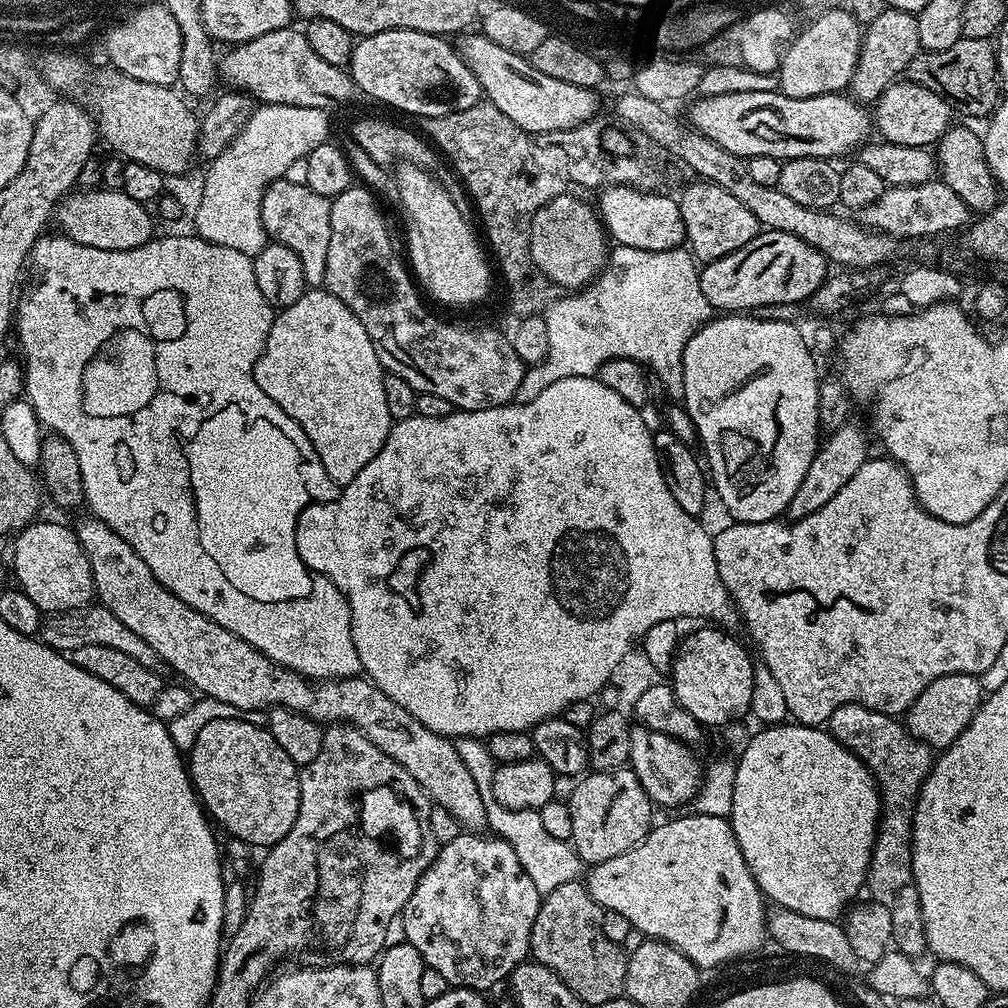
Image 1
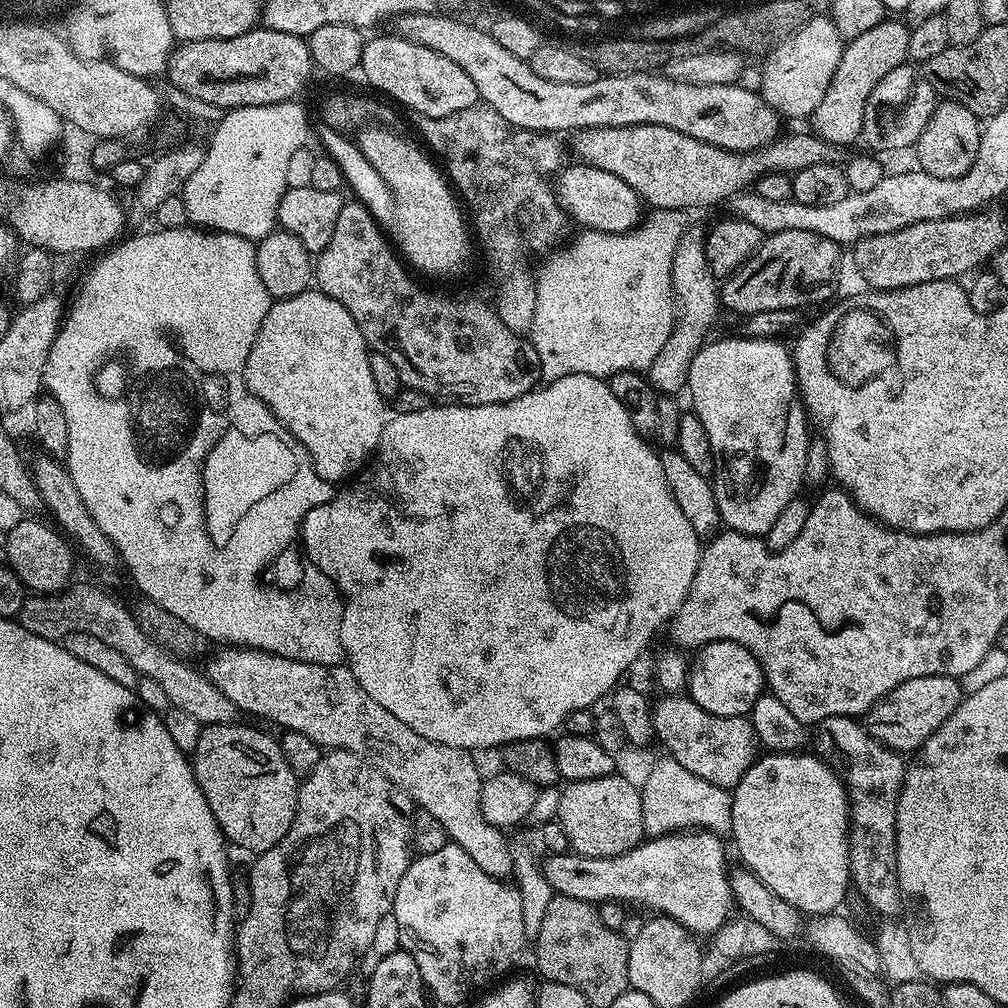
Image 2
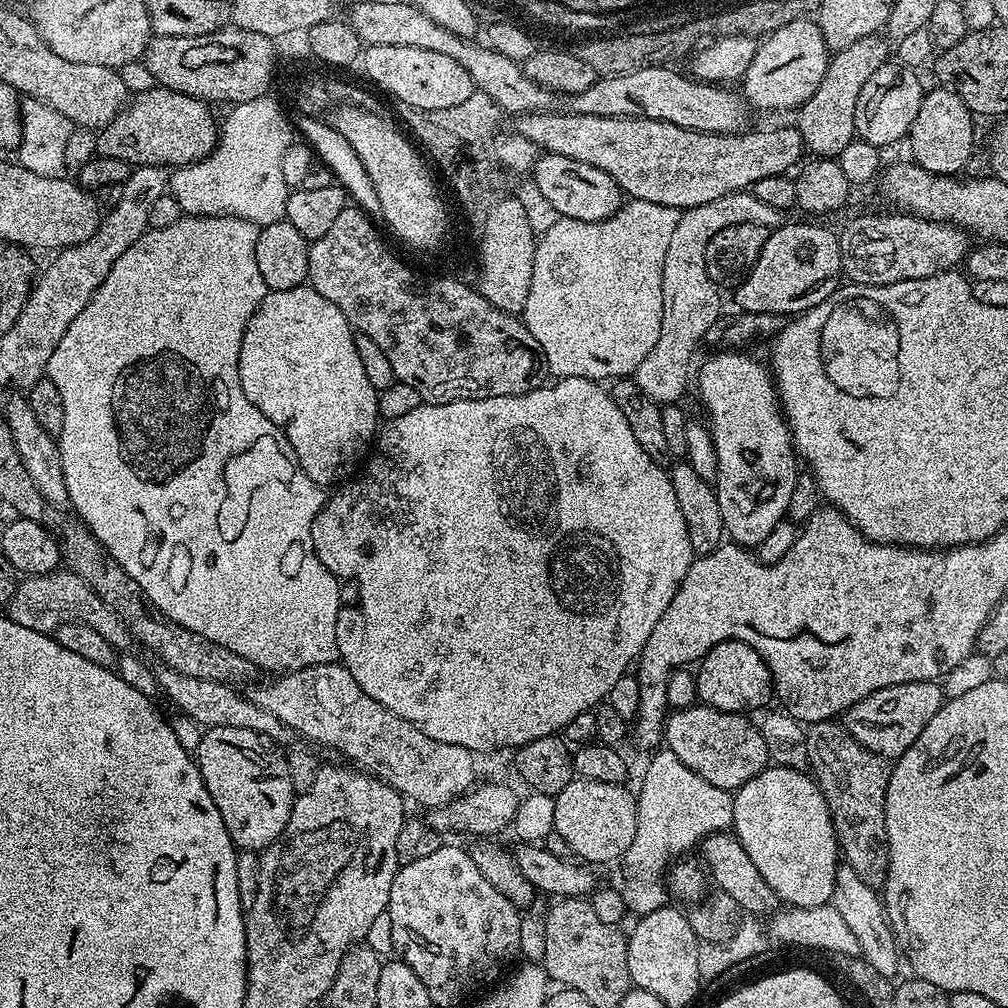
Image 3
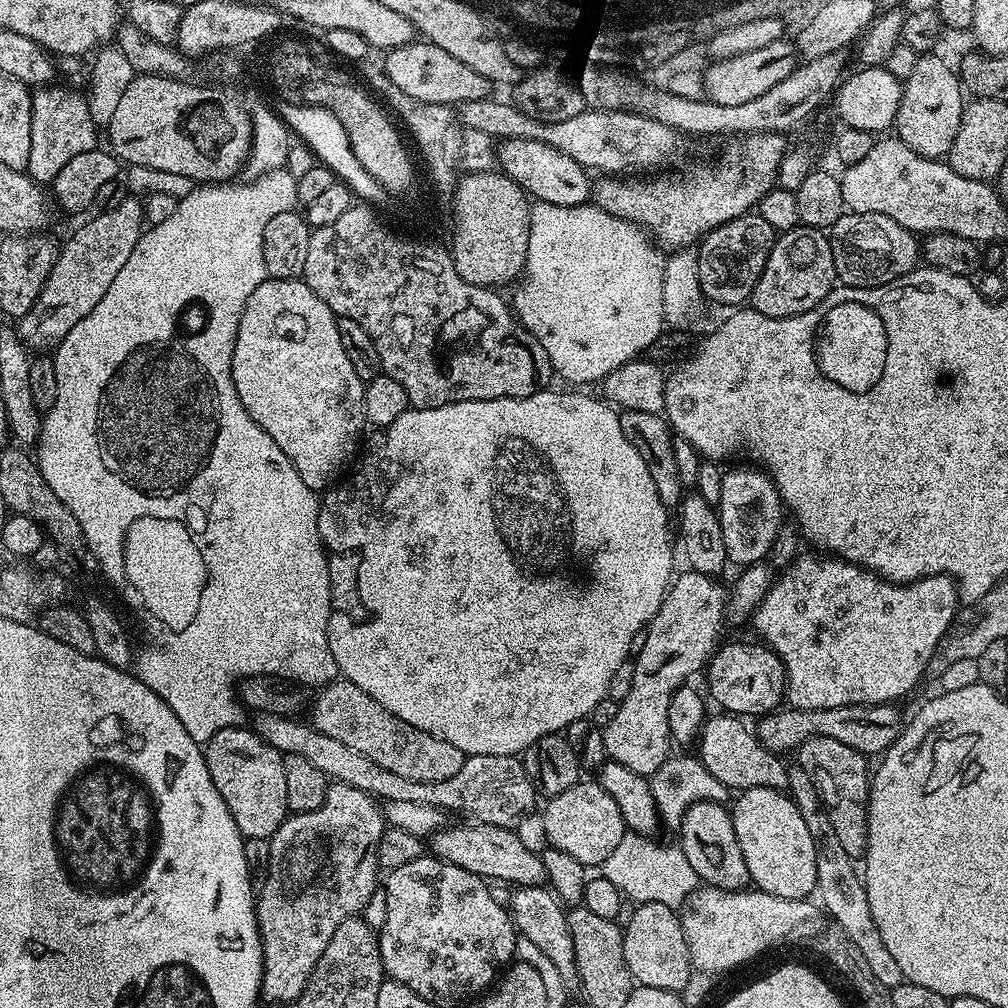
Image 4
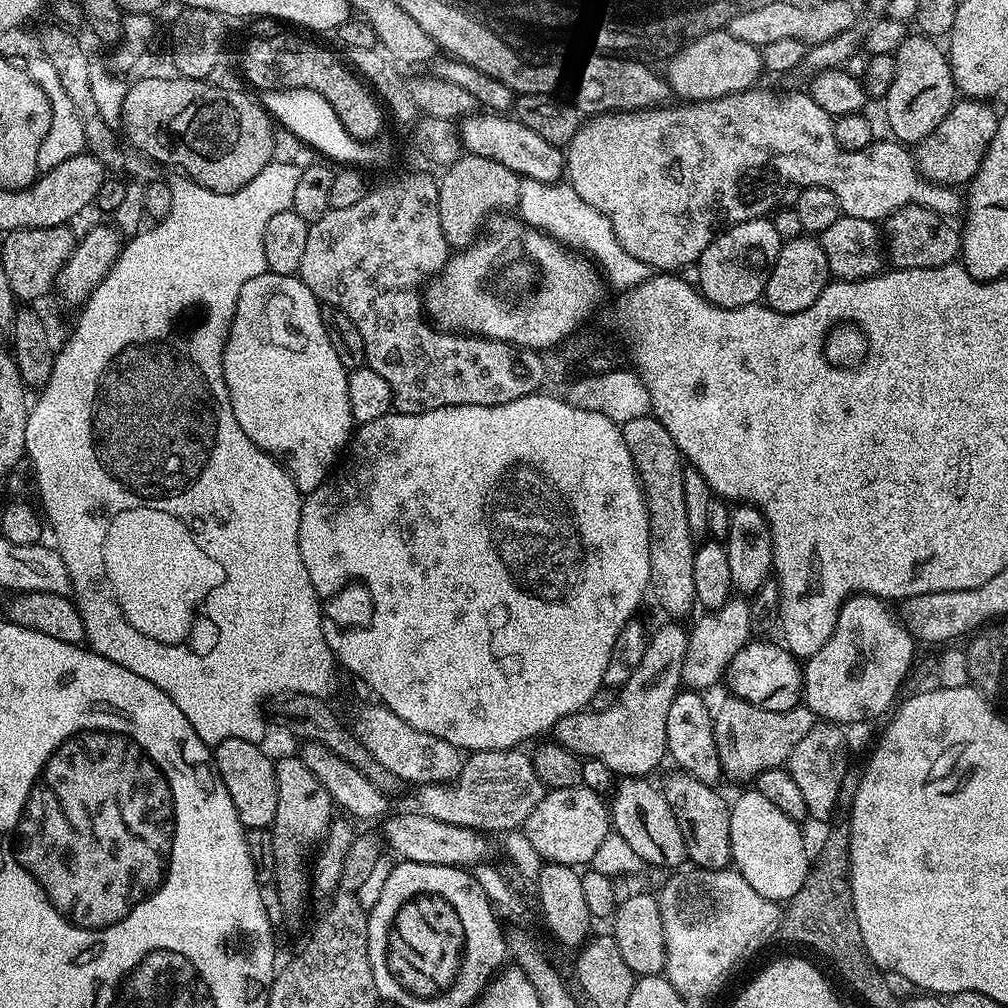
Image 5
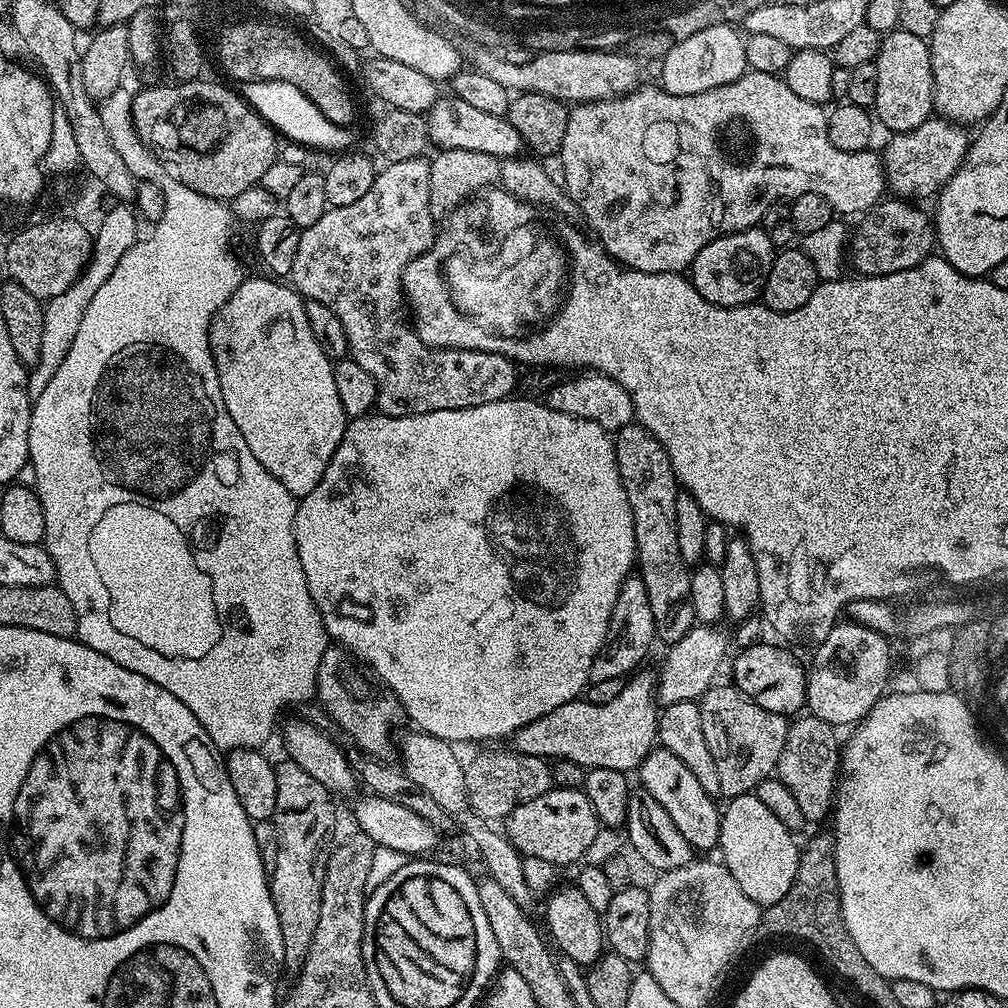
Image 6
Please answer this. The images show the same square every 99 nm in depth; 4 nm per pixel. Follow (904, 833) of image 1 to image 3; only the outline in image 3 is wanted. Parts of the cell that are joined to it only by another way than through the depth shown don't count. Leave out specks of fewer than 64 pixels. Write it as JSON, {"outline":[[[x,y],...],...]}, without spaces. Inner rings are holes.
{"outline":[[[820,720],[816,724],[811,725],[807,729],[804,737],[806,742],[806,750],[808,751],[808,768],[811,775],[814,777],[817,784],[819,784],[822,794],[828,803],[828,809],[832,815],[832,825],[836,831],[836,843],[839,844],[842,853],[843,863],[850,866],[850,870],[854,870],[854,874],[858,874],[858,878],[862,878],[862,882],[866,882],[866,886],[875,888],[877,890],[883,889],[884,879],[888,873],[888,843],[886,842],[886,786],[888,785],[888,773],[890,771],[889,765],[886,763],[883,756],[874,754],[870,750],[866,750],[866,746],[862,746],[858,742],[854,742],[854,738],[850,738],[850,734],[839,723],[832,720]]]}

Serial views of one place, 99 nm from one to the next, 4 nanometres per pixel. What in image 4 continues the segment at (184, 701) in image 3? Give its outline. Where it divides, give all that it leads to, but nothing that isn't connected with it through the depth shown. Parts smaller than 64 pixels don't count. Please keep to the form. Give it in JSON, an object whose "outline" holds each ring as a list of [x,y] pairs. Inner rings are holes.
{"outline":[[[265,712],[259,713],[255,719],[257,719],[256,724],[254,723],[255,732],[284,756],[306,758],[316,769],[322,770],[322,774],[326,774],[329,781],[354,786],[358,790],[376,797],[377,801],[380,802],[393,800],[394,802],[433,804],[444,809],[445,813],[448,814],[465,812],[468,815],[465,817],[471,818],[478,824],[489,824],[490,826],[502,826],[511,829],[515,829],[519,821],[536,808],[538,793],[526,774],[524,762],[520,756],[470,756],[465,759],[462,770],[458,770],[458,774],[454,774],[454,778],[446,778],[437,784],[427,784],[426,782],[418,782],[414,778],[402,778],[402,774],[390,774],[390,770],[378,766],[378,762],[366,758],[366,754],[362,754],[359,750],[346,746],[346,742],[338,742],[338,738],[330,738],[330,734],[322,734],[316,728],[313,728],[311,723],[304,721],[303,724],[303,719],[266,714]]]}

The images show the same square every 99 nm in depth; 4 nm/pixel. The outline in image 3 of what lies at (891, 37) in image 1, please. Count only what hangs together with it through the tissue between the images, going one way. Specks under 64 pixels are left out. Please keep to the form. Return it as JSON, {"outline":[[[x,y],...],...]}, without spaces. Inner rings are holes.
{"outline":[[[877,35],[859,39],[845,50],[831,55],[818,90],[797,111],[798,118],[794,120],[805,149],[811,155],[823,159],[839,157],[842,150],[855,139],[854,110],[858,94],[870,75],[874,74],[879,66],[887,63],[889,56],[890,48],[887,41]]]}

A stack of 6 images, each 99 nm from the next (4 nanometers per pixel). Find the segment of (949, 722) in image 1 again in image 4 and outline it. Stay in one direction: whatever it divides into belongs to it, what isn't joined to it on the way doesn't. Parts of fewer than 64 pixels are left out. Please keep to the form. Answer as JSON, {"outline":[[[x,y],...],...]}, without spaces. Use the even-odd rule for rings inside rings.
{"outline":[[[895,703],[891,704],[851,704],[850,706],[834,706],[826,710],[802,710],[789,707],[788,712],[777,710],[767,716],[759,717],[754,732],[761,743],[769,751],[785,754],[791,750],[799,749],[810,738],[834,738],[842,742],[842,746],[850,746],[854,750],[863,752],[872,758],[883,754],[900,736],[902,719]]]}

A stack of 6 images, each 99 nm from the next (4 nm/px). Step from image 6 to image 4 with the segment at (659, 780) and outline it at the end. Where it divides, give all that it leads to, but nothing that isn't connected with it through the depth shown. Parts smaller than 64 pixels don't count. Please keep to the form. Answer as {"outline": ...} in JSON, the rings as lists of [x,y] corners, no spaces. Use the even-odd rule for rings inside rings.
{"outline":[[[703,800],[686,810],[678,829],[678,846],[686,854],[690,866],[694,866],[697,881],[710,888],[731,892],[743,892],[752,884],[750,870],[746,870],[746,858],[742,858],[742,846],[738,846],[738,834],[734,834],[731,811],[719,800]]]}

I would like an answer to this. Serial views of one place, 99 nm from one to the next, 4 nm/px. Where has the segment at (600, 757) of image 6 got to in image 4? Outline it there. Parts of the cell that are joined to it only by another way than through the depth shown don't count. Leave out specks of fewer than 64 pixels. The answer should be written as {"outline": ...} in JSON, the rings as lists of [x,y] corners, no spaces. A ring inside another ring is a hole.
{"outline":[[[684,570],[669,584],[658,614],[654,614],[646,626],[639,645],[640,653],[638,648],[632,664],[634,678],[630,694],[620,701],[618,715],[612,719],[610,726],[604,728],[608,759],[630,766],[634,774],[650,778],[673,751],[670,698],[674,698],[674,690],[692,678],[688,676],[707,665],[722,640],[720,631],[726,625],[726,588],[720,582],[717,577]]]}

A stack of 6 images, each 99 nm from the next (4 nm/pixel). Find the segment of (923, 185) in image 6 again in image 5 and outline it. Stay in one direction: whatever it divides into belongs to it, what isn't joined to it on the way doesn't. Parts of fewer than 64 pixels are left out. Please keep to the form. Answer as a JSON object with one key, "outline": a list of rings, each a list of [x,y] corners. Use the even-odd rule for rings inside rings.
{"outline":[[[960,98],[953,104],[950,114],[942,120],[936,129],[919,144],[915,145],[914,155],[916,157],[916,167],[927,179],[935,184],[947,184],[949,186],[967,185],[978,174],[978,170],[984,161],[988,147],[990,146],[994,134],[996,133],[996,122],[998,119],[997,109],[992,109],[991,103],[980,98]]]}

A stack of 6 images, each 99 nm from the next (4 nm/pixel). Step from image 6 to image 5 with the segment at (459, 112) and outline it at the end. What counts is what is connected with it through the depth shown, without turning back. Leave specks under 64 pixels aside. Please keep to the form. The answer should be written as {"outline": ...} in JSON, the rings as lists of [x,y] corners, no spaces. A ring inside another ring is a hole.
{"outline":[[[484,110],[459,121],[458,129],[465,153],[490,158],[490,162],[499,162],[501,166],[506,166],[506,170],[514,170],[516,176],[554,184],[565,175],[566,156],[562,148],[546,142],[541,135],[534,133],[529,126],[523,125],[511,115]]]}

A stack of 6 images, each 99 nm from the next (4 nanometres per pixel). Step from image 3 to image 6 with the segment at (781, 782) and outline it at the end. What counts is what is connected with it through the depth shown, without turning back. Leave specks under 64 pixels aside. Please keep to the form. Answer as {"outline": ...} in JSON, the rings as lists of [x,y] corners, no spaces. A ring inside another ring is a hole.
{"outline":[[[755,794],[731,797],[727,804],[728,809],[723,809],[720,818],[718,852],[724,855],[722,862],[730,870],[734,882],[742,886],[746,898],[761,906],[776,904],[786,898],[798,874],[800,848],[797,837]]]}

